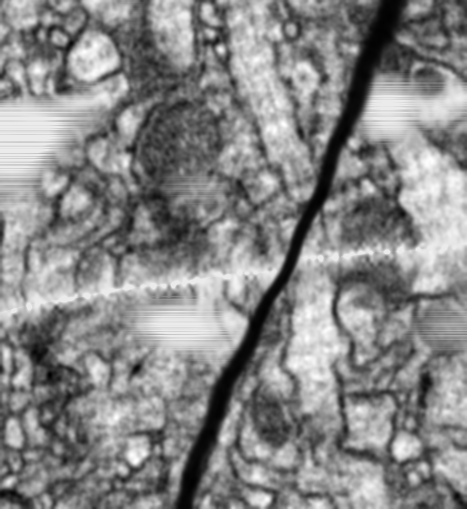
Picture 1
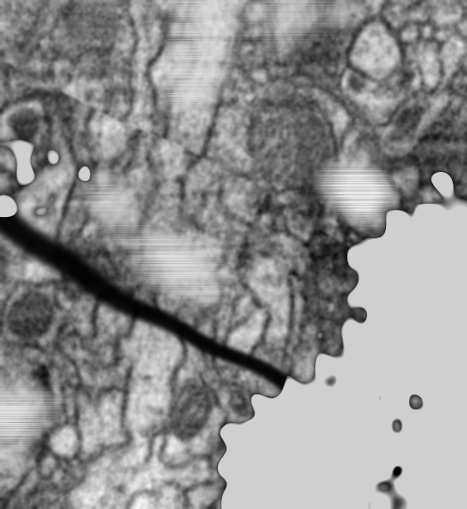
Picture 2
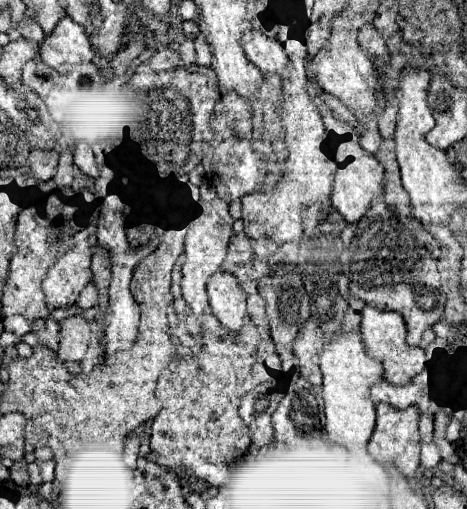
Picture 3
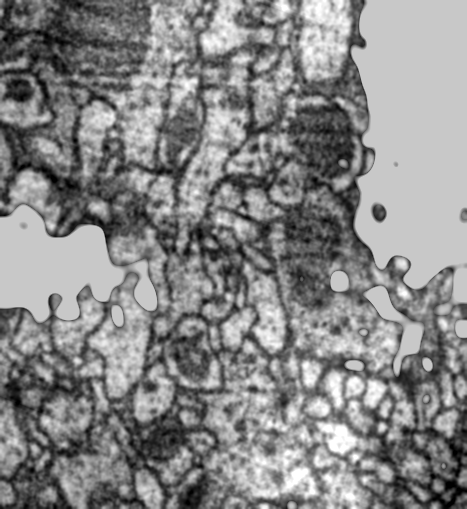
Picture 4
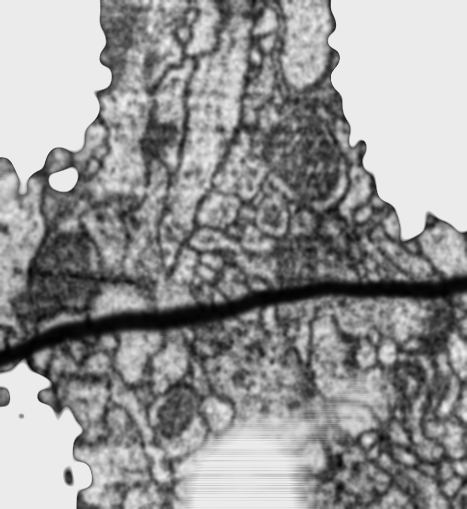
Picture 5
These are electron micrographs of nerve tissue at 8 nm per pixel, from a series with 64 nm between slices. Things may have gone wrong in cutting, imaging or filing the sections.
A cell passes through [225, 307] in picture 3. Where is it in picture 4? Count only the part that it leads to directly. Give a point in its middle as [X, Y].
[234, 330]

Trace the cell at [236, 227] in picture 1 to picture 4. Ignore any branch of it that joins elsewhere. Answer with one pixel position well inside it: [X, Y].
[260, 208]

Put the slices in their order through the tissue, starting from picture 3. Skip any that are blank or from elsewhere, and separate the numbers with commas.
3, 2, 1, 5, 4

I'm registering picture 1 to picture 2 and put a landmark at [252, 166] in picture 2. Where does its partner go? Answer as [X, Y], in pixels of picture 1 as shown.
[220, 168]

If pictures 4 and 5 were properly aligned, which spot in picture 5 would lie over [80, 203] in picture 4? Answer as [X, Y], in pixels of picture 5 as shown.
[65, 222]

